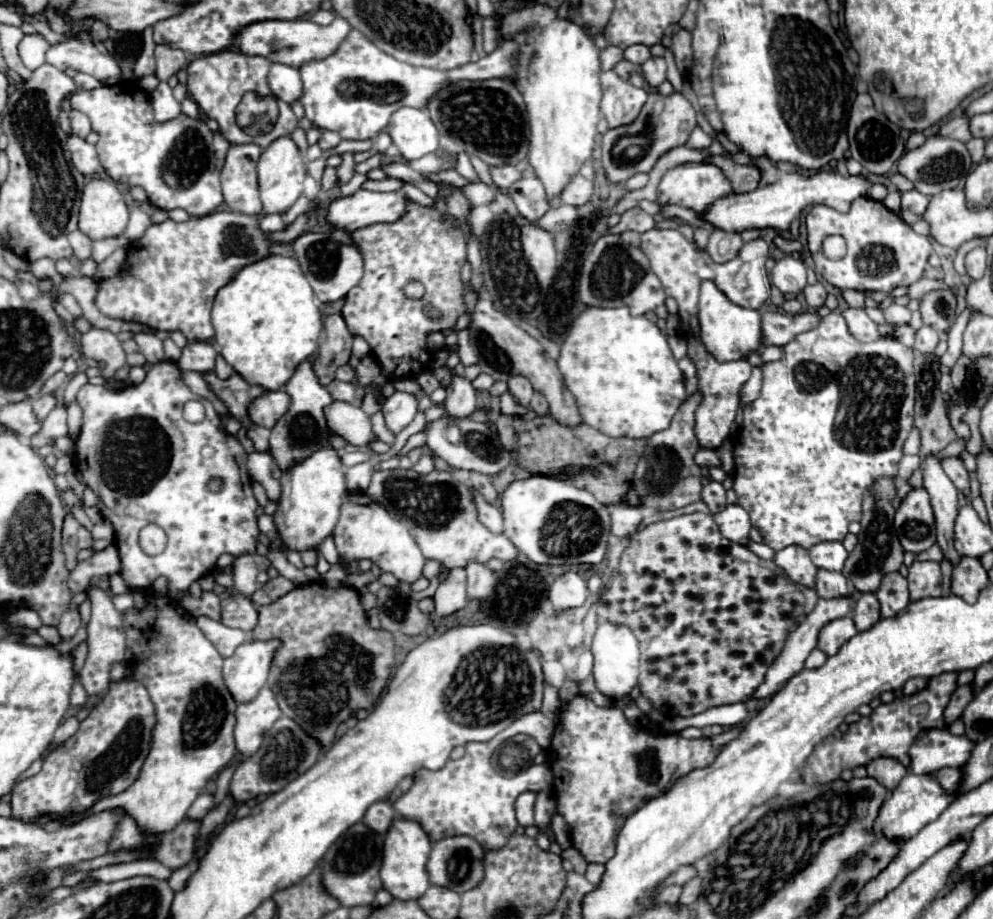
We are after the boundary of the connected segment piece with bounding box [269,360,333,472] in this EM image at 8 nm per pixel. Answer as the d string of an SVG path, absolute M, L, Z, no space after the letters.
M303 362L295 374L291 376L291 380L285 384L283 388L289 396L291 396L291 408L289 412L275 424L275 428L271 430L271 458L275 460L277 468L281 472L289 470L291 466L295 466L295 462L303 462L303 458L309 458L315 450L321 450L323 446L329 446L329 432L327 432L327 422L323 416L323 408L327 404L333 402L331 394L319 384L311 362Z

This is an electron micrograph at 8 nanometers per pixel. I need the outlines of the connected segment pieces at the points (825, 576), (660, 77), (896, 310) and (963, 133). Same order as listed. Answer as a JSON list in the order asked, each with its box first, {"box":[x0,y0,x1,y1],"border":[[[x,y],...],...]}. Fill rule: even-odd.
[{"box":[815,570,851,598],"border":[[[819,570],[817,572],[817,586],[815,586],[819,598],[843,598],[843,594],[851,594],[849,582],[839,572]]]},{"box":[643,58,667,88],"border":[[[649,58],[643,66],[643,78],[647,80],[647,84],[651,88],[657,88],[661,82],[667,80],[667,66],[665,66],[665,60],[663,58]]]},{"box":[884,304,911,325],"border":[[[892,304],[884,311],[887,321],[899,325],[907,324],[911,320],[911,310],[907,306]]]},{"box":[937,116,971,140],"border":[[[961,116],[961,118],[951,118],[947,124],[943,124],[937,132],[937,136],[945,136],[945,138],[955,138],[955,140],[969,140],[971,134],[969,134],[969,128],[967,128],[967,116]]]}]

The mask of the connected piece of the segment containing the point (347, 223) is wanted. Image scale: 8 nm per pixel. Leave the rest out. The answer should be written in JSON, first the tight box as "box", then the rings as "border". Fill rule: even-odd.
{"box":[325,190,407,230],"border":[[[357,190],[353,196],[333,200],[327,206],[325,220],[333,230],[359,230],[371,224],[395,222],[403,216],[407,196],[399,192],[369,192]]]}

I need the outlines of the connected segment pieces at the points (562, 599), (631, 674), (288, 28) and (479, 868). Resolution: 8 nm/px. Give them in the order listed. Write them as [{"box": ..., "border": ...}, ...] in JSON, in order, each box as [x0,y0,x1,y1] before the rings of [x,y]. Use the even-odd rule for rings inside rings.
[{"box":[547,572,587,614],"border":[[[567,572],[559,576],[547,592],[547,598],[551,600],[555,614],[581,606],[587,600],[587,596],[587,582],[577,572]]]},{"box":[591,622,641,700],"border":[[[603,622],[595,632],[591,650],[595,658],[593,678],[595,678],[597,690],[611,700],[627,696],[637,686],[637,678],[641,676],[641,646],[633,636],[633,632],[627,626],[615,626],[615,624]]]},{"box":[235,16,351,70],"border":[[[335,16],[335,20],[327,26],[321,26],[321,24],[315,24],[313,20],[303,20],[303,18],[291,20],[291,22],[267,20],[267,22],[251,24],[245,30],[241,30],[235,40],[235,46],[239,50],[243,50],[245,54],[263,54],[263,58],[267,58],[269,62],[295,66],[299,70],[299,66],[303,66],[303,62],[313,62],[313,60],[335,54],[335,50],[347,38],[349,32],[351,32],[349,22],[339,16]]]},{"box":[427,836,483,894],"border":[[[471,836],[443,838],[433,844],[427,864],[429,880],[463,894],[483,880],[483,856],[483,846]]]}]

